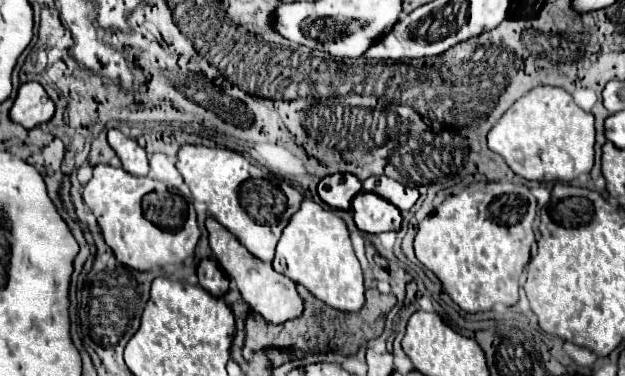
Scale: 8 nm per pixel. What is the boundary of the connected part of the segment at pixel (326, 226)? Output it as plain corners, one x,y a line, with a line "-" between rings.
303,201
301,209
283,229
273,267
291,281
303,285
333,309
359,311
365,303
363,273
349,239
349,231
343,219
339,219
331,209
323,209
315,201

